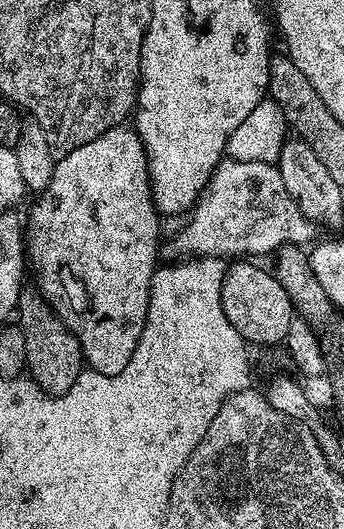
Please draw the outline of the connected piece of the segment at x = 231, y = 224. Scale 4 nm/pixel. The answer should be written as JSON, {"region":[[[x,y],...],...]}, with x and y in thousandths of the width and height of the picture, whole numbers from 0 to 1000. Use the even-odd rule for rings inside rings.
{"region":[[[669,297],[642,299],[634,312],[628,312],[628,321],[616,327],[616,336],[605,344],[605,353],[593,357],[593,365],[581,369],[581,380],[570,384],[564,395],[555,399],[547,422],[526,431],[512,442],[512,452],[488,465],[491,490],[523,491],[538,484],[567,484],[576,488],[645,488],[654,491],[698,491],[712,484],[744,484],[733,480],[779,480],[788,482],[794,476],[814,471],[817,465],[866,465],[881,467],[884,457],[904,459],[924,440],[924,429],[919,422],[904,420],[898,412],[884,406],[878,393],[855,378],[855,371],[843,371],[843,363],[831,363],[831,348],[820,348],[820,333],[814,331],[811,312],[785,306],[741,306],[738,302],[680,302]]]}

